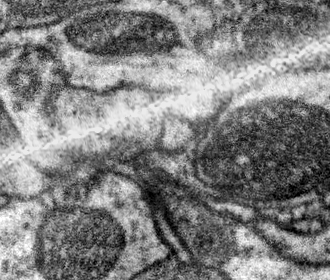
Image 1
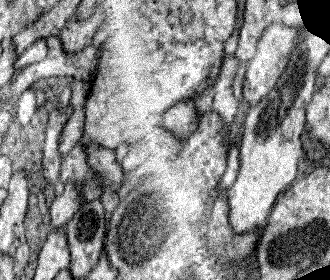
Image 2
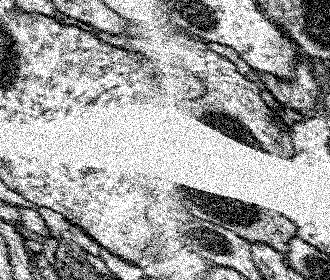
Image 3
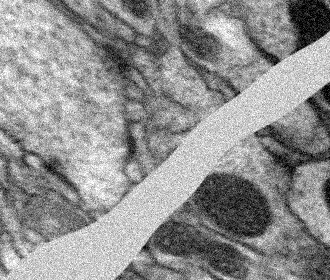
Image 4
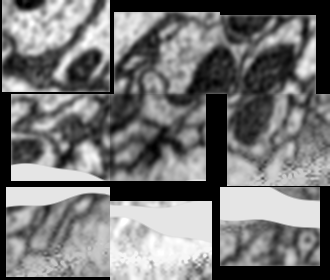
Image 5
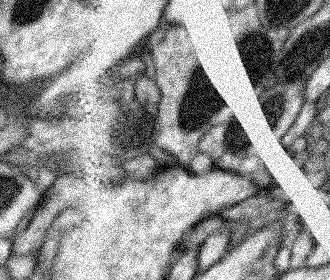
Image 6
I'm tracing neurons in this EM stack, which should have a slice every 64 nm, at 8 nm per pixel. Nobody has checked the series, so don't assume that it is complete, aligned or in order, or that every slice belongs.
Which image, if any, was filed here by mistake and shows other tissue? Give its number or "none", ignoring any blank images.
1

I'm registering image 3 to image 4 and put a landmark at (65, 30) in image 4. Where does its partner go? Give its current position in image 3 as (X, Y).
(89, 50)

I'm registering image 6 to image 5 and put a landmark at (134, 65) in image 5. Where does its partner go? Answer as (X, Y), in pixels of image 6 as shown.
(127, 72)

